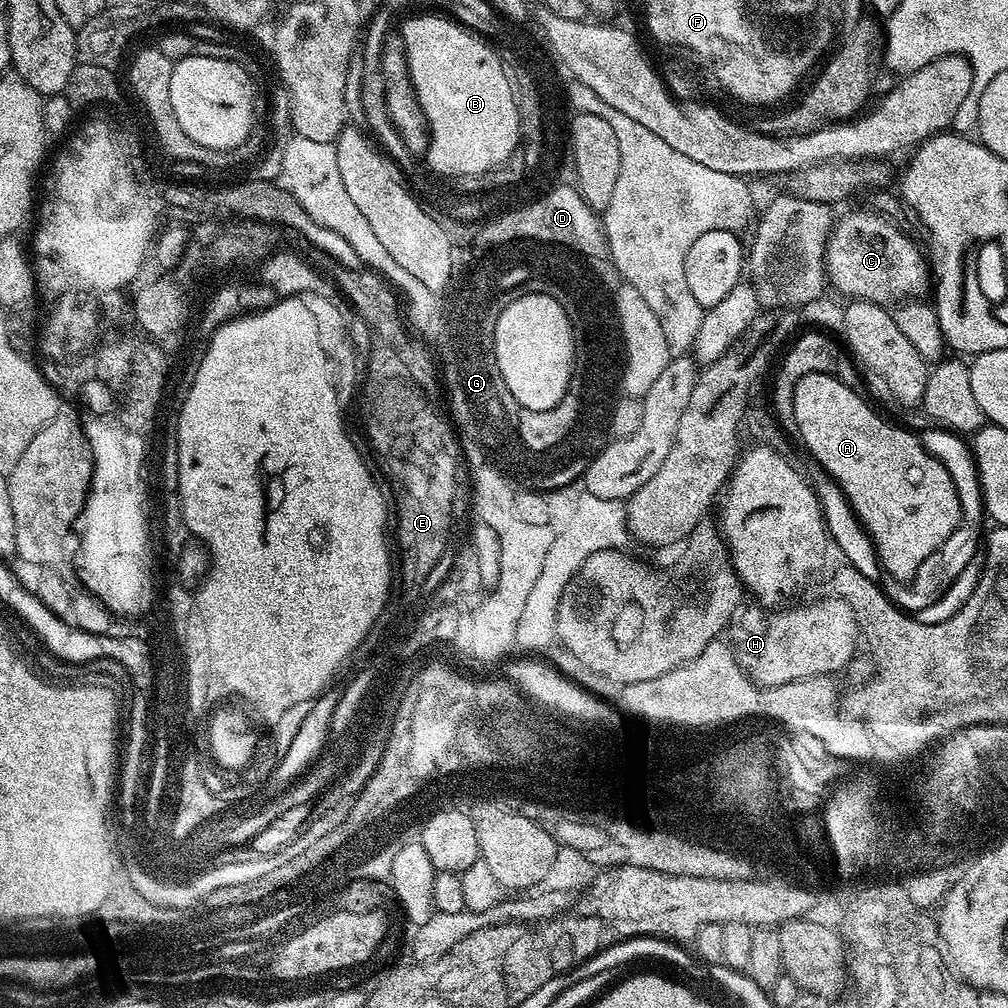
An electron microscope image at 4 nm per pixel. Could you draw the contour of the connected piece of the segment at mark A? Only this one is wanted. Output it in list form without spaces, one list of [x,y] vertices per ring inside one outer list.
[[[831,371],[806,374],[794,386],[792,424],[808,452],[825,468],[823,470],[844,492],[849,506],[876,548],[881,569],[891,579],[911,581],[912,576],[954,534],[960,521],[958,490],[942,462],[938,462],[924,448],[919,435],[907,432],[888,420],[883,420],[854,389],[843,384]]]

